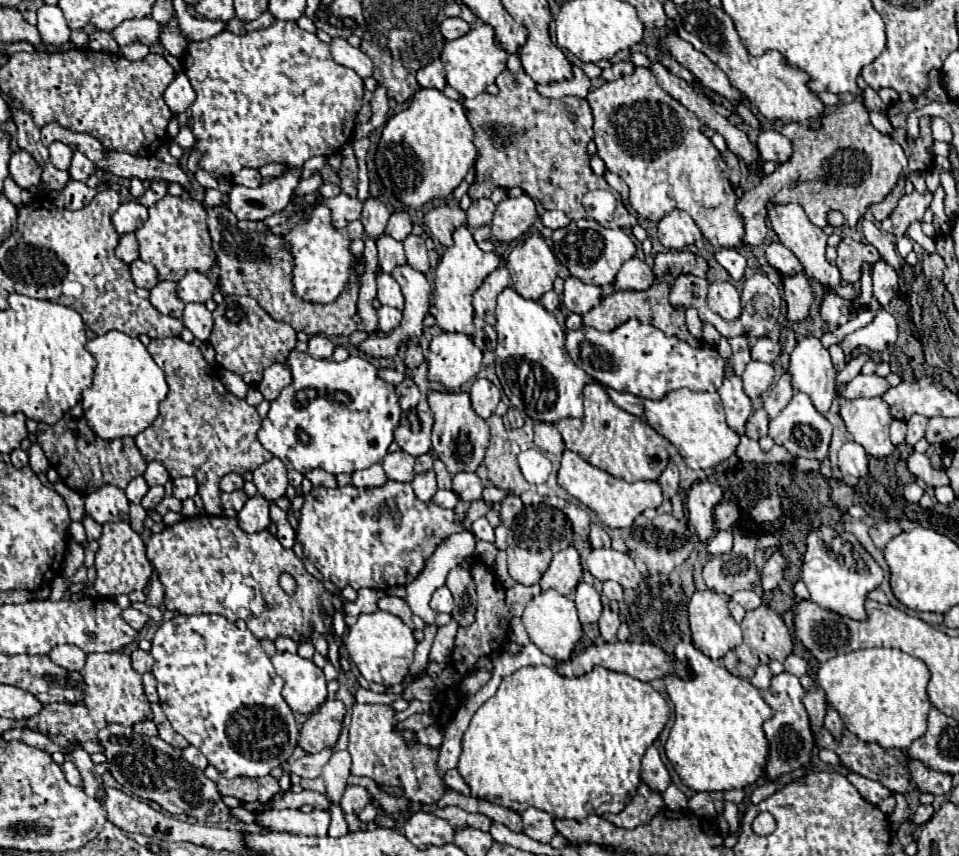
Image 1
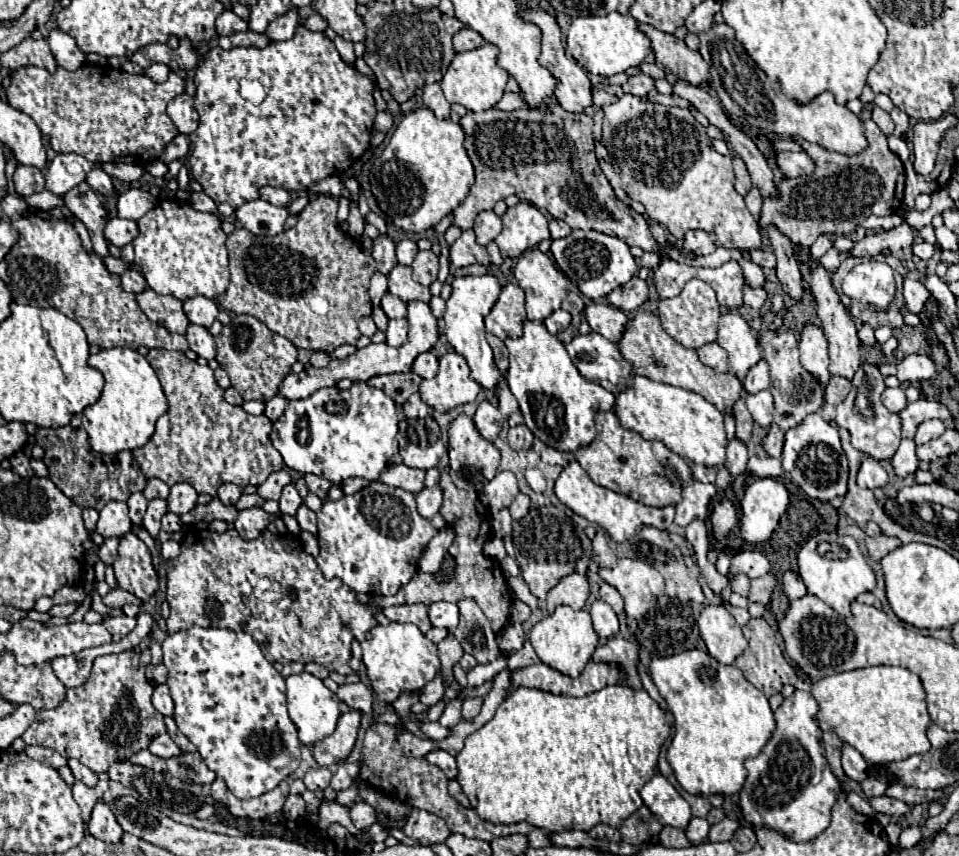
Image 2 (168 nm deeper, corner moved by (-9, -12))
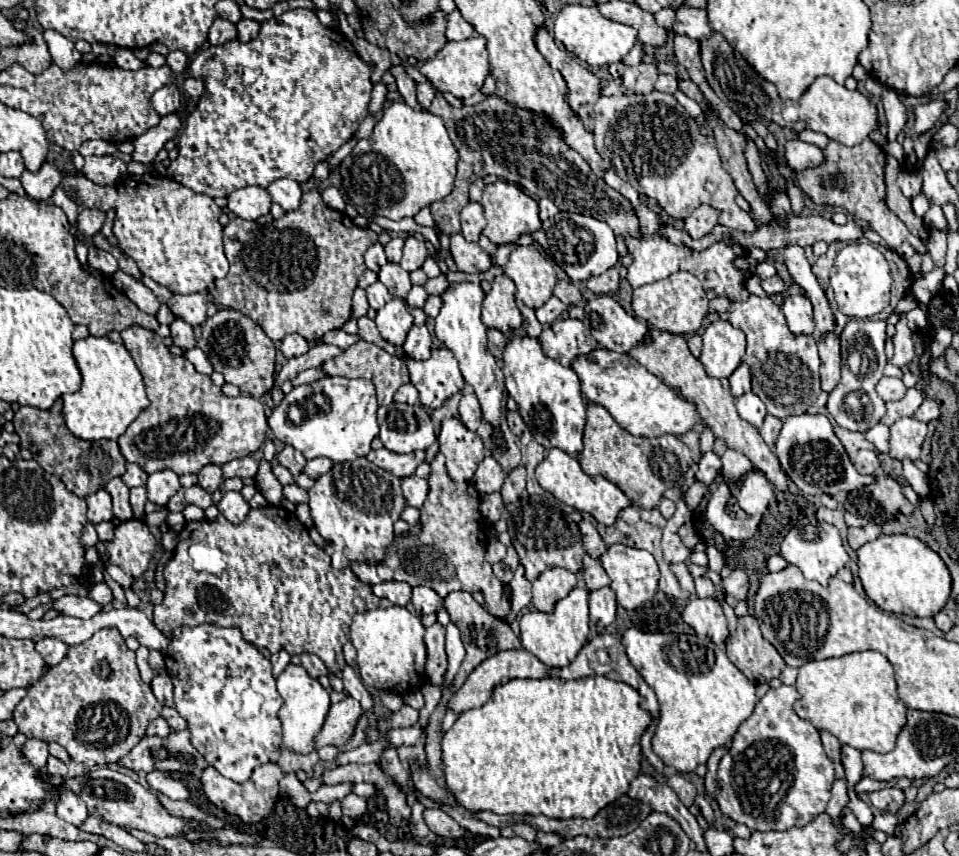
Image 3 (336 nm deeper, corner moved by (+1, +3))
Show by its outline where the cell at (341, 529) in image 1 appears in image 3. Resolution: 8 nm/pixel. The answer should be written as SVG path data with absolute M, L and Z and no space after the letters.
M361 456L353 462L339 462L335 464L335 468L331 468L331 472L319 476L309 488L307 504L311 508L315 528L327 542L325 552L331 556L333 566L345 568L351 562L381 562L385 558L387 546L393 542L393 522L399 520L405 500L401 494L401 480Z

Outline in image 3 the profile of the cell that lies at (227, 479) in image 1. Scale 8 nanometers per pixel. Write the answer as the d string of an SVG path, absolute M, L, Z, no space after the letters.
M215 464L203 466L203 468L199 470L197 478L199 478L199 482L197 482L197 484L199 484L205 492L209 492L209 494L213 494L213 492L221 486L221 482L223 482L221 468L219 468L219 466L215 466Z

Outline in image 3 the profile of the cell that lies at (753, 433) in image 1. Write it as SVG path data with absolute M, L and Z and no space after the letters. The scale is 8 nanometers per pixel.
M767 416L767 418L765 418L759 434L763 436L763 440L765 440L765 444L767 444L769 448L775 446L775 440L777 440L777 436L779 436L781 426L783 426L783 422L781 422L779 418L775 418L775 416Z

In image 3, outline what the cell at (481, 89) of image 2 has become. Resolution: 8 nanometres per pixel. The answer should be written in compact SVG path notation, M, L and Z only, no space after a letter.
M471 36L467 40L461 42L447 42L437 54L435 58L423 62L419 66L419 72L423 76L427 76L427 80L441 92L451 92L455 98L459 100L467 100L471 98L481 86L483 80L489 74L489 60L487 60L487 46L485 46L485 38L483 36Z

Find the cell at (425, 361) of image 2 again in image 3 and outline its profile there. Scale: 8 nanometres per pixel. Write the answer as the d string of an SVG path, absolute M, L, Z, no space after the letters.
M413 326L407 334L407 340L403 344L403 350L413 360L427 360L431 354L431 334L427 326Z

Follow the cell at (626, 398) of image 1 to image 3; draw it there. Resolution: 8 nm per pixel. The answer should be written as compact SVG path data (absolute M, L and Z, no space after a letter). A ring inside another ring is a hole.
M513 336L503 352L503 372L509 396L517 402L519 414L531 428L533 438L545 448L561 448L563 452L577 456L583 450L585 428L585 402L581 396L581 382L571 368L561 366L557 360L547 358L539 340L529 336ZM537 412L547 412L547 420L539 422Z

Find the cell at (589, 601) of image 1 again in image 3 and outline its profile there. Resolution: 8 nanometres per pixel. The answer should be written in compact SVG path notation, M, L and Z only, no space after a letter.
M601 588L591 592L589 598L589 610L591 610L591 624L597 628L607 628L615 622L615 592L611 588Z

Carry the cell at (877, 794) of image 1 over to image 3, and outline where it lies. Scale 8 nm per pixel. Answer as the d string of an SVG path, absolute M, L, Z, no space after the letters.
M885 788L885 790L873 792L873 794L869 794L869 798L875 808L879 808L883 812L891 812L891 814L897 814L897 810L905 802L905 794L899 788Z

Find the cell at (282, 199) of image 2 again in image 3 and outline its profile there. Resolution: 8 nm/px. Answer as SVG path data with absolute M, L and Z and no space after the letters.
M281 178L281 180L275 180L267 192L271 194L273 202L277 202L285 212L293 212L295 208L299 208L299 202L301 202L301 186L293 180L287 180L287 178Z

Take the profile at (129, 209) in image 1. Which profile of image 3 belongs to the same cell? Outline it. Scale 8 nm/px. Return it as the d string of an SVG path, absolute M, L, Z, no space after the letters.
M81 208L79 216L77 216L77 230L85 236L85 238L93 238L101 226L105 222L105 214L101 210L89 210L89 208Z

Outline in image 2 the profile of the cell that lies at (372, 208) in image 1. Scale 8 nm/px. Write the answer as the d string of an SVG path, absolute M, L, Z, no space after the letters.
M379 235L377 239L373 239L373 247L371 247L371 255L377 263L377 269L387 275L395 263L397 263L397 257L395 257L395 241L391 235Z

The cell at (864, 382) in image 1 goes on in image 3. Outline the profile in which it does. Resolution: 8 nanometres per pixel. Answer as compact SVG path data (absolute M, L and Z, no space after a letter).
M883 376L879 380L879 384L877 384L877 394L885 402L889 402L889 400L901 400L905 396L905 392L907 392L907 388L905 388L905 384L899 378L887 378L887 376Z

